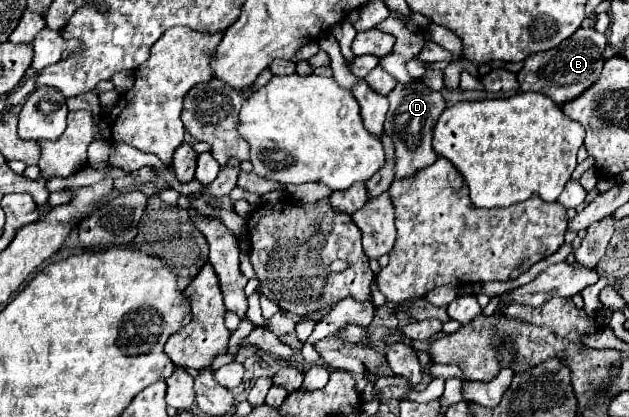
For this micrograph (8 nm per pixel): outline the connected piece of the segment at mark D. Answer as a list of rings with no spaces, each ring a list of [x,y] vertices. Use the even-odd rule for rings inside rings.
[[[396,84],[396,88],[388,94],[390,110],[386,114],[384,130],[386,134],[394,140],[394,150],[396,150],[396,164],[394,164],[394,174],[396,178],[404,180],[408,176],[414,176],[418,170],[428,168],[438,160],[434,148],[432,148],[432,128],[436,120],[440,118],[440,112],[444,112],[446,102],[440,92],[430,90],[424,84]]]

